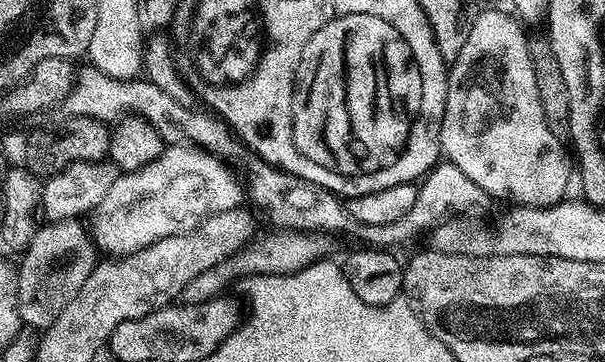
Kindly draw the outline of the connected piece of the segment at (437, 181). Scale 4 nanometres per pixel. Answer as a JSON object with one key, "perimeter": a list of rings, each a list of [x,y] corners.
{"perimeter":[[[81,67],[72,93],[64,99],[62,108],[63,111],[68,111],[66,113],[69,117],[85,116],[103,122],[119,122],[125,117],[140,116],[150,126],[154,126],[154,130],[158,130],[165,145],[187,142],[205,152],[211,152],[233,169],[241,168],[245,178],[252,180],[252,196],[256,199],[257,206],[268,215],[269,222],[273,224],[272,228],[276,230],[313,234],[341,232],[344,236],[353,236],[357,240],[355,243],[360,246],[396,250],[399,244],[408,244],[411,240],[426,235],[431,228],[439,229],[447,216],[452,216],[455,212],[468,212],[479,204],[489,203],[490,200],[481,188],[474,186],[474,182],[466,178],[466,174],[462,174],[462,170],[458,170],[458,166],[440,162],[419,181],[418,198],[414,207],[403,218],[398,218],[398,222],[386,222],[386,226],[366,226],[366,222],[358,222],[349,214],[341,197],[326,191],[322,186],[290,176],[264,163],[240,143],[223,120],[207,111],[195,112],[194,107],[175,101],[148,79],[119,80],[102,74],[97,68]]]}

